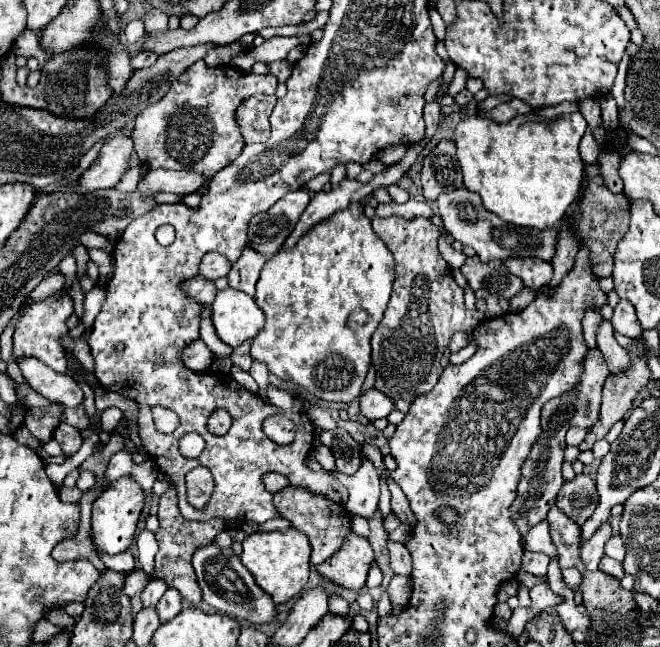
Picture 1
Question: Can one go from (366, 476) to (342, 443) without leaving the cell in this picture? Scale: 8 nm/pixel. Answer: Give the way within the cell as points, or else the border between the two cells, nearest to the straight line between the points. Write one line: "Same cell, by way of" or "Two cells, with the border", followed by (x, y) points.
Two cells, with the border (335, 470), (342, 474), (354, 475), (358, 471), (358, 468), (360, 468), (360, 466), (362, 465), (364, 458)

